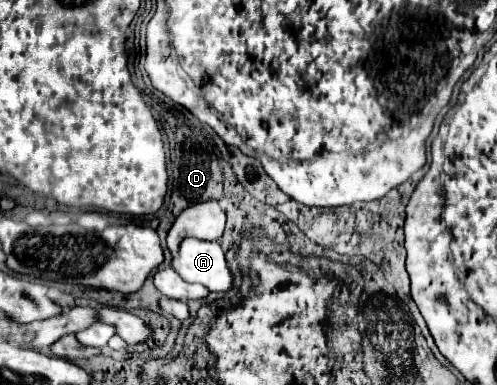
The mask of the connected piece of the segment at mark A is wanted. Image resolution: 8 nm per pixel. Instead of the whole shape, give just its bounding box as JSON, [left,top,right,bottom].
[172,237,234,293]

